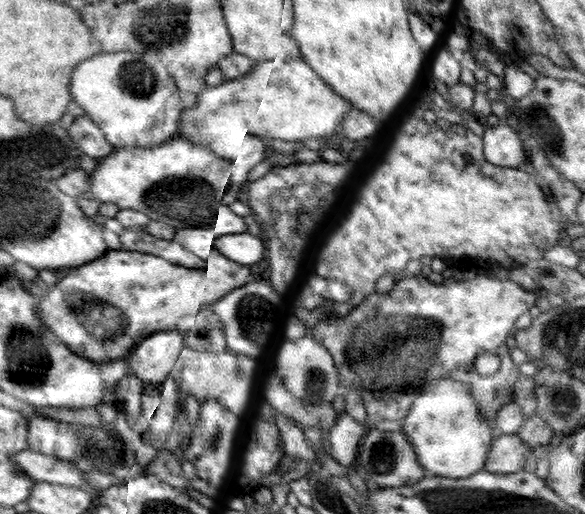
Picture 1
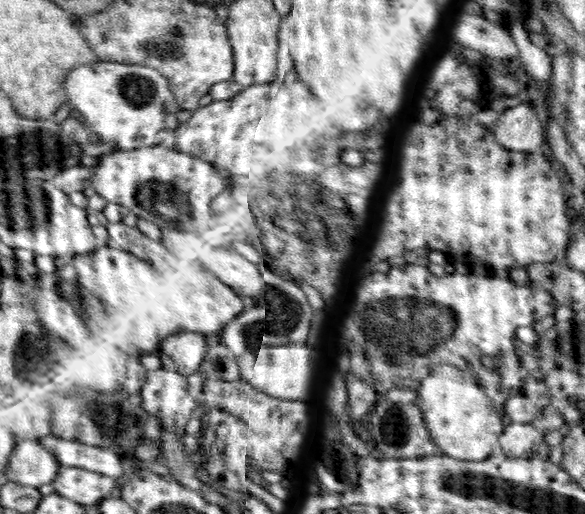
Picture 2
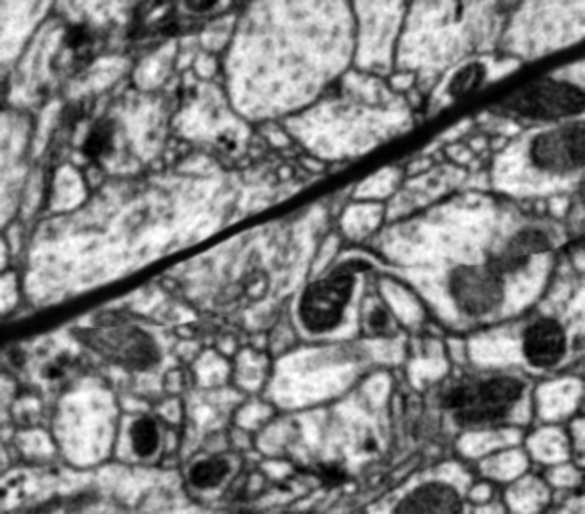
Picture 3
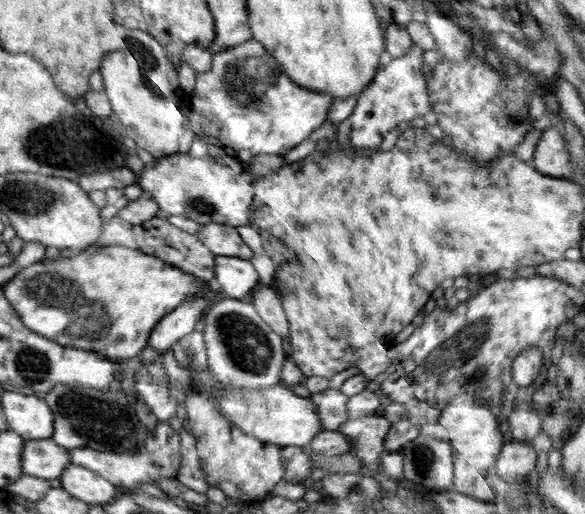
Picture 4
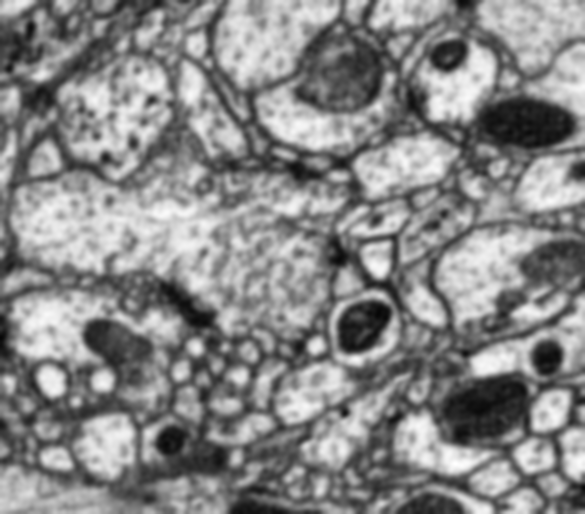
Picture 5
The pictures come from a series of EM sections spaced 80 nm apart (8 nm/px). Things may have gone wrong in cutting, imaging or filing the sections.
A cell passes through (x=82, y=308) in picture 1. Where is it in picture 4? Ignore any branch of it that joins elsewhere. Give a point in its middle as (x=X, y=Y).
(x=135, y=293)

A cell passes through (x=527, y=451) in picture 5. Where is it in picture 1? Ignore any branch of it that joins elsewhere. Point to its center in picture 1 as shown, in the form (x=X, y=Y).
(x=6, y=484)

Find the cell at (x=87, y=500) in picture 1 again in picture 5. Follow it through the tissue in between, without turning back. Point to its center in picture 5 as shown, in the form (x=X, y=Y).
(x=499, y=477)

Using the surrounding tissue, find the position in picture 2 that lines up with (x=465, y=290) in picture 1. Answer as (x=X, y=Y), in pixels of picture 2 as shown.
(x=468, y=287)

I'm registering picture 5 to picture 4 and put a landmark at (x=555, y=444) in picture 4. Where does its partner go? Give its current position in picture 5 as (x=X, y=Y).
(x=22, y=449)

